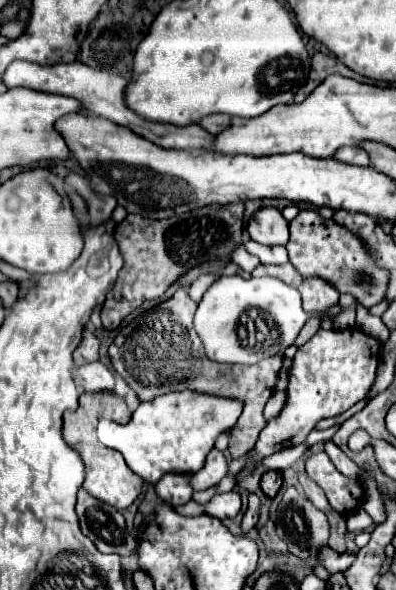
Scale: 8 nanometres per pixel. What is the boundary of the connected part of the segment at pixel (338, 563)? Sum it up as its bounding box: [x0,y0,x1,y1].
[319,548,355,574]

